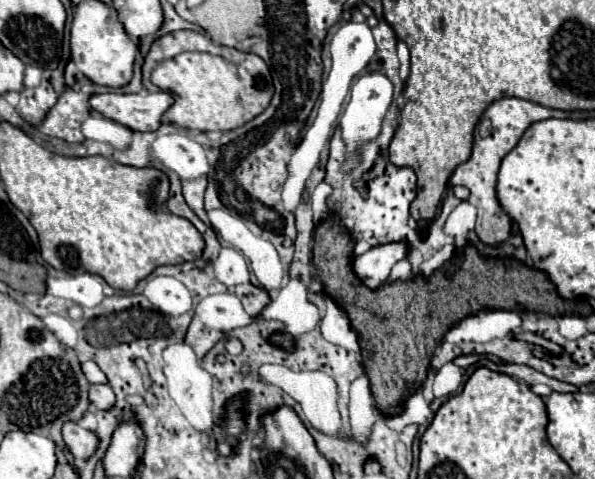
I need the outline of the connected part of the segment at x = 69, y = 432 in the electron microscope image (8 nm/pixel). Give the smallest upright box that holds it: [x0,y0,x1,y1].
[63,422,99,460]

